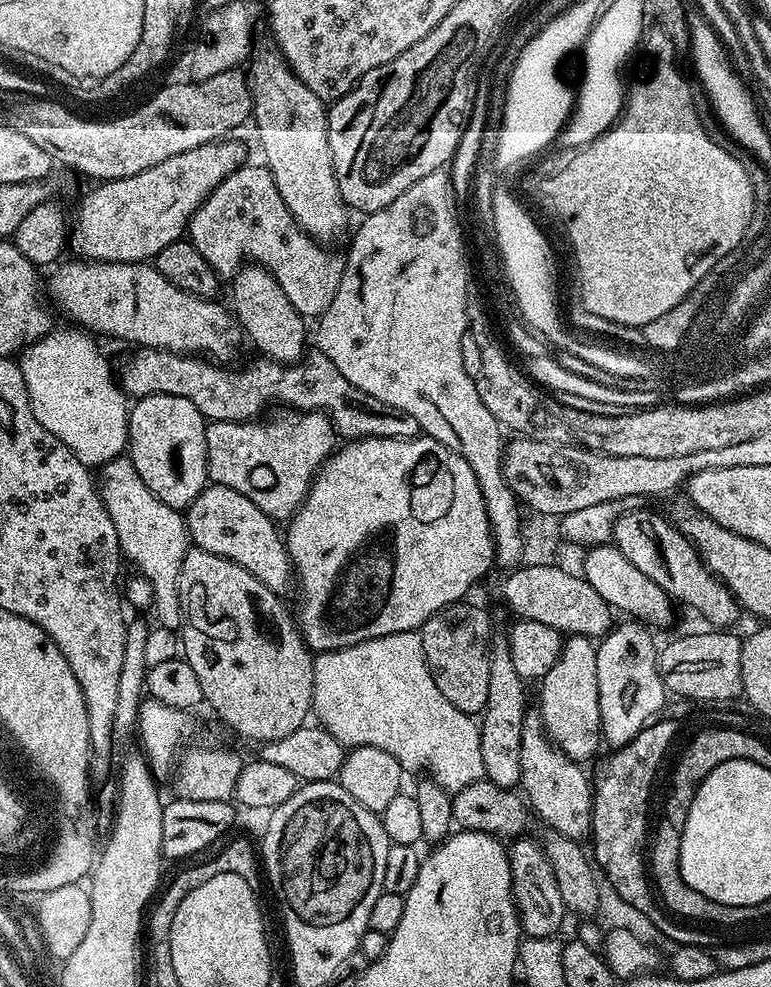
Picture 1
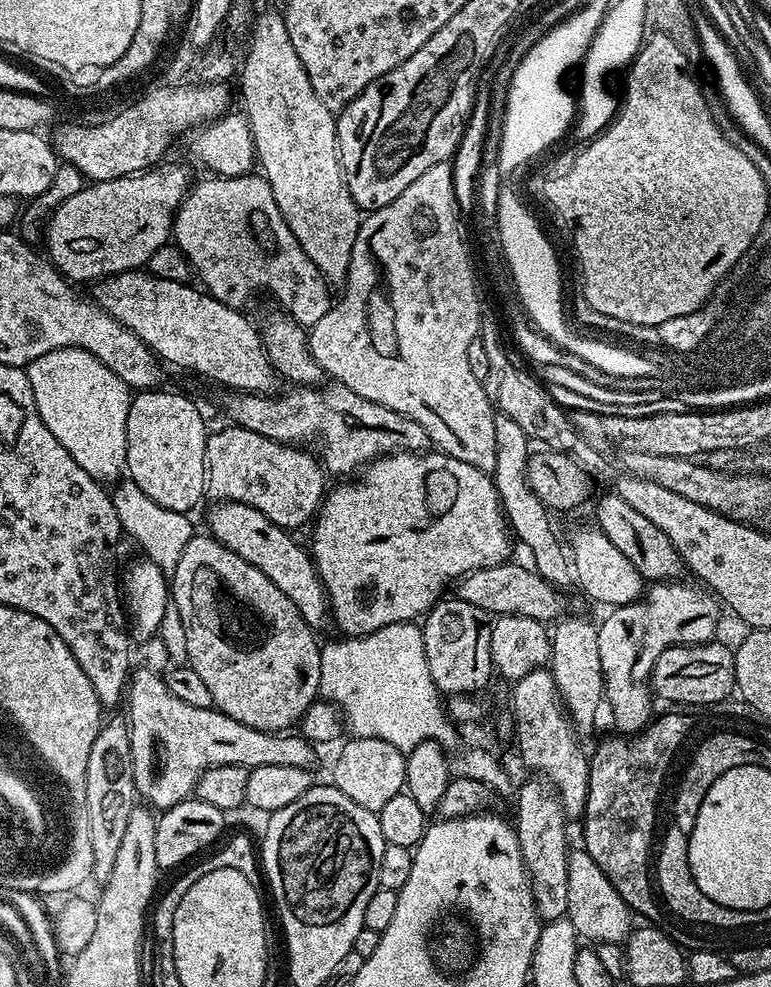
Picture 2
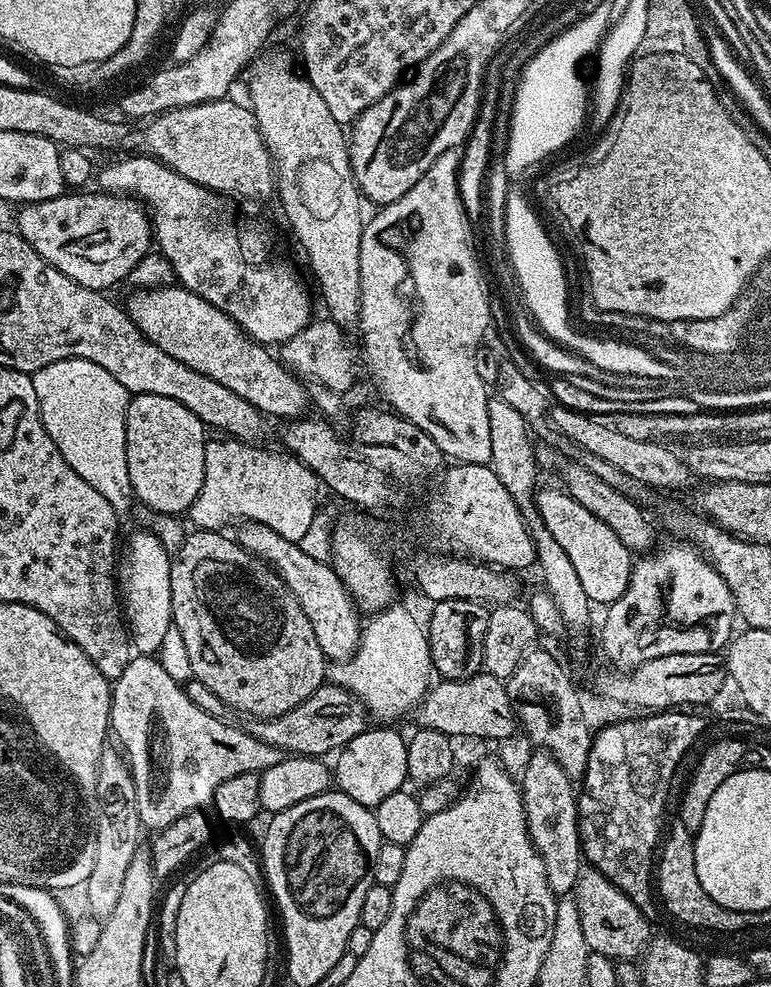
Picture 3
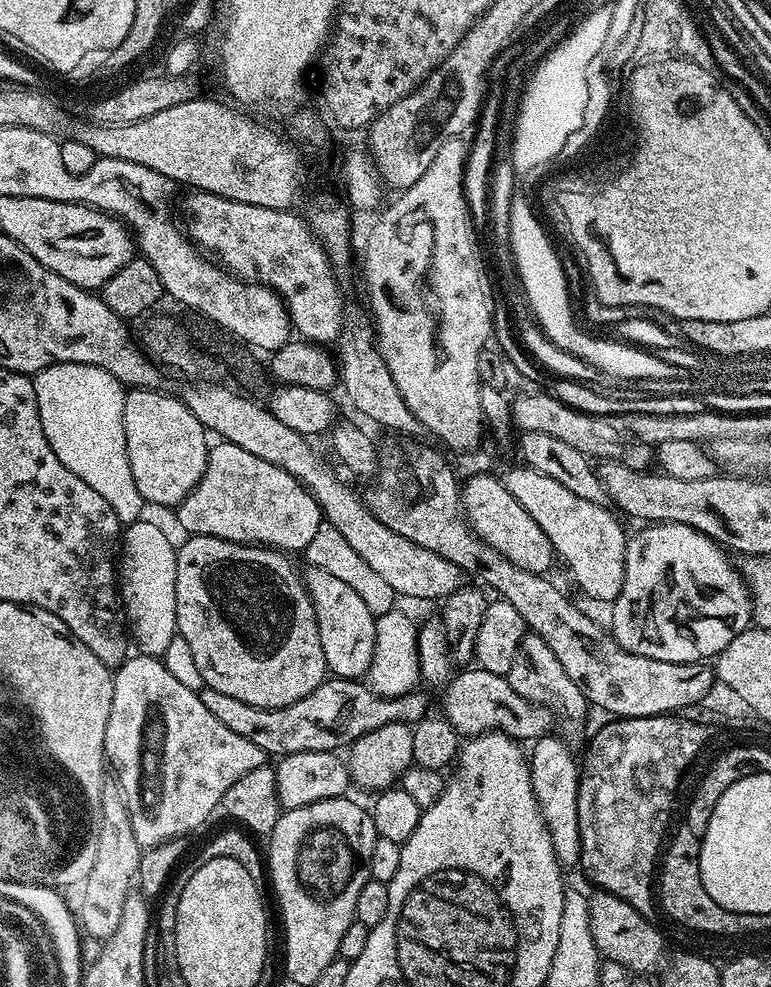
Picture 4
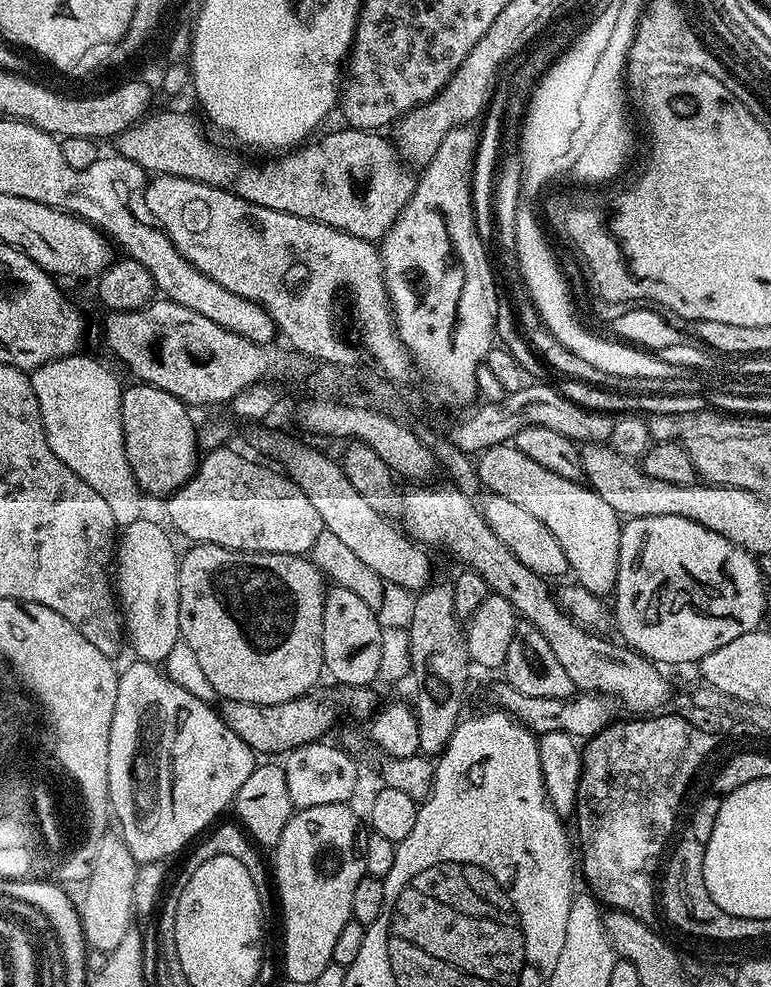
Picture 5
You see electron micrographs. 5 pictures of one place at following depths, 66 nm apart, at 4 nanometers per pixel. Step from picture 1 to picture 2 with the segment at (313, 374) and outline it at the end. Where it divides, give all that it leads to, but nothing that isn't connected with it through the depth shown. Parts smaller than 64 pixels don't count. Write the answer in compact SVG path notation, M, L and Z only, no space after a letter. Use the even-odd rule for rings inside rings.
M335 382L325 383L317 387L292 386L275 400L272 394L233 391L224 400L224 408L233 425L250 430L254 434L262 434L280 444L293 446L311 446L318 457L325 473L332 472L336 478L348 478L356 467L367 465L378 456L387 456L393 452L422 452L429 447L430 441L426 430L414 422L414 418L406 418L387 406L378 406L378 402L370 402L370 398L362 398L362 394L354 394L346 386Z

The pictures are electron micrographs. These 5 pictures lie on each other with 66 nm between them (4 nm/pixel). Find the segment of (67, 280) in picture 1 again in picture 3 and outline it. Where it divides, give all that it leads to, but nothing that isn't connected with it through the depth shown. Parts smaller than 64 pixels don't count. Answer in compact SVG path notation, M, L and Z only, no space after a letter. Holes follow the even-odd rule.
M179 286L138 288L131 294L126 303L129 318L154 346L166 350L170 358L178 358L178 362L190 366L190 370L222 382L226 390L234 390L238 398L246 398L246 402L265 417L277 416L280 422L287 422L307 413L304 411L308 408L310 393L305 381L285 368L273 353L271 356L265 345L246 335L230 314Z

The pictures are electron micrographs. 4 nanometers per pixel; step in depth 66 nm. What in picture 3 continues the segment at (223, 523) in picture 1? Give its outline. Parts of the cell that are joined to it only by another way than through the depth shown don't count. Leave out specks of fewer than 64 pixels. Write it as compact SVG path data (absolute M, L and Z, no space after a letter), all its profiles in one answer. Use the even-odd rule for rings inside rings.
M250 520L241 523L239 528L240 545L252 556L265 560L280 575L282 582L290 586L290 594L298 598L302 610L306 610L306 618L310 618L310 626L314 626L314 635L318 637L318 646L322 646L325 661L350 659L360 644L362 616L333 565L310 558L299 549L297 541L282 538L282 534L274 534L270 526Z

